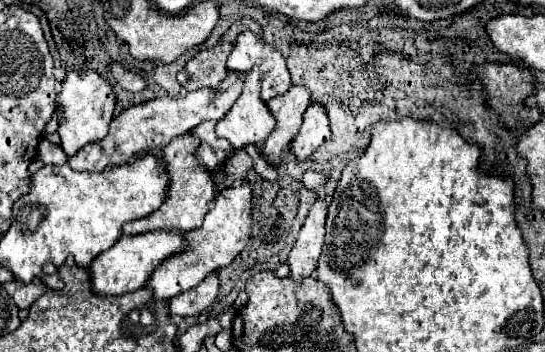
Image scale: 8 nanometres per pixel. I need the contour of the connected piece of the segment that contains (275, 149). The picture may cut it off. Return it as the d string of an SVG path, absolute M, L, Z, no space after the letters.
M291 86L285 94L267 100L267 108L275 116L275 130L263 142L261 152L269 164L277 164L285 148L289 148L291 140L299 132L303 122L303 112L311 104L311 94L305 86Z

